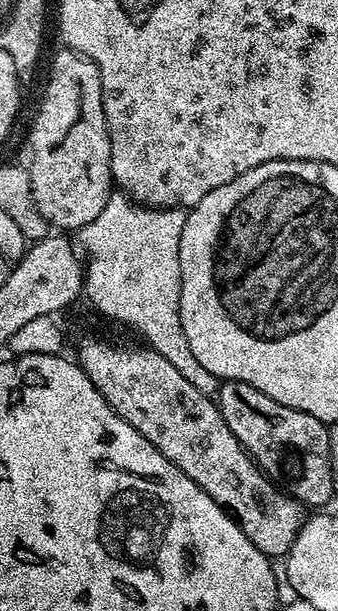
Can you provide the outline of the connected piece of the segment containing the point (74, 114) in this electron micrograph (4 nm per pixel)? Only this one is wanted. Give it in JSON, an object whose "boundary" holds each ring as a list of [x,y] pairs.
{"boundary":[[[60,49],[60,54],[50,59],[43,99],[39,111],[31,122],[31,135],[27,142],[31,145],[31,182],[29,178],[29,198],[34,202],[40,219],[56,226],[59,232],[77,232],[85,224],[101,216],[101,208],[112,196],[111,180],[111,137],[107,131],[107,121],[103,111],[103,89],[101,76],[92,62],[76,54],[74,50]]]}

